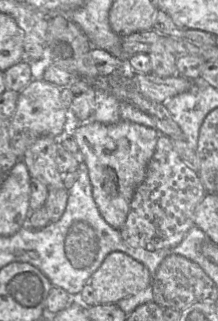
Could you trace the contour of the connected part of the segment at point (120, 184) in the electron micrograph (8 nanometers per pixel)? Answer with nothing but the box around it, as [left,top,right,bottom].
[73,120,160,230]

